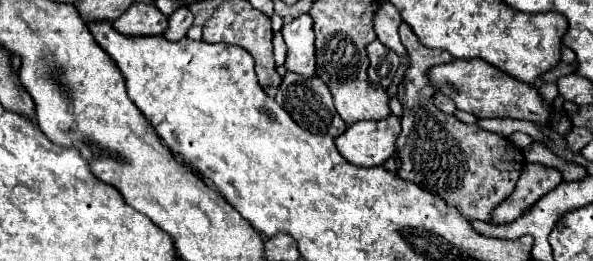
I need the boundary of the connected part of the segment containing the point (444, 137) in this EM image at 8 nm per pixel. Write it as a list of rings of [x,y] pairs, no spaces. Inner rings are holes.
[[[406,22],[400,24],[398,34],[410,56],[410,64],[398,88],[398,100],[404,108],[402,132],[396,140],[396,154],[402,162],[398,176],[414,182],[426,192],[442,196],[470,220],[492,222],[492,210],[514,192],[516,180],[524,168],[524,156],[506,136],[486,132],[480,126],[464,124],[440,112],[434,106],[436,88],[428,80],[428,70],[452,62],[452,54],[422,46]]]

